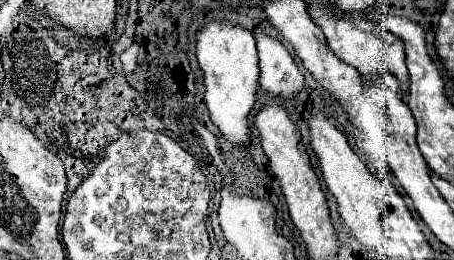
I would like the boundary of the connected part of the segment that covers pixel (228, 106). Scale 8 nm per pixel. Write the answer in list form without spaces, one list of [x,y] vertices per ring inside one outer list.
[[[210,21],[196,33],[196,57],[200,69],[204,73],[206,95],[204,101],[208,105],[208,113],[212,123],[222,131],[222,135],[234,145],[250,143],[248,129],[248,113],[256,101],[256,85],[258,85],[258,51],[252,33],[240,25],[232,25],[228,21]]]

